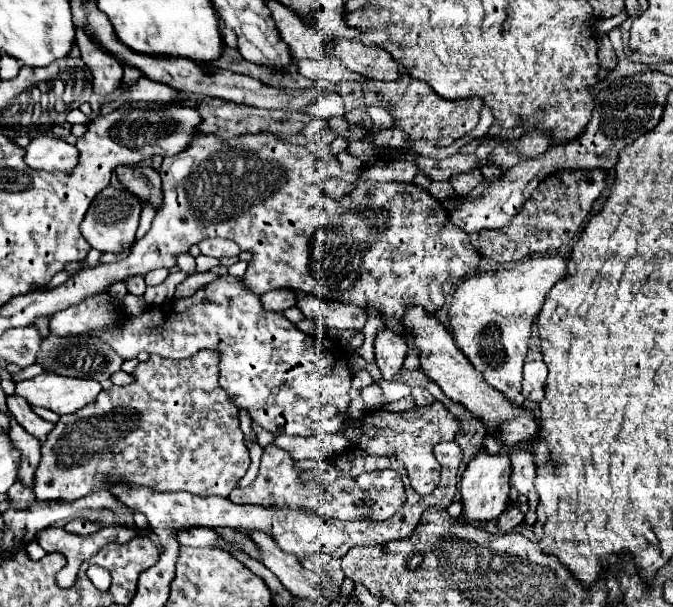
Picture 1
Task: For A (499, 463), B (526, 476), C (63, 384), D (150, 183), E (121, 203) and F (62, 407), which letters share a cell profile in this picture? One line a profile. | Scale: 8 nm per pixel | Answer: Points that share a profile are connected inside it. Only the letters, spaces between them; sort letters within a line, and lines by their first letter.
A
B
C F
D
E

